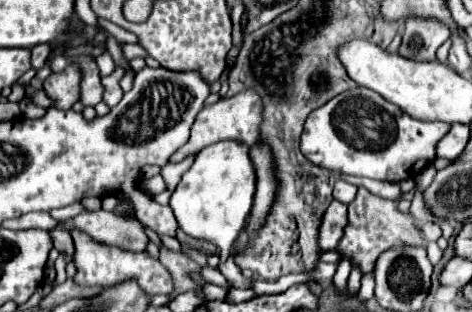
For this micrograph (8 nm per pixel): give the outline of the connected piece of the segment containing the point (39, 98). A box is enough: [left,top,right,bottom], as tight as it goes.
[25,86,53,109]

